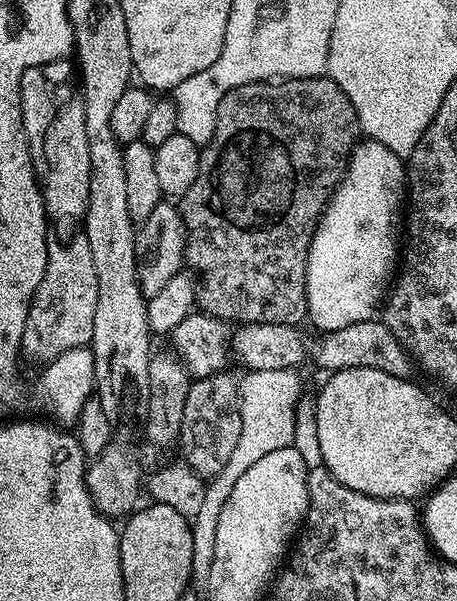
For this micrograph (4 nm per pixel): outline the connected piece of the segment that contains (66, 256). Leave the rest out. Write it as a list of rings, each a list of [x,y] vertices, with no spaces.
[[[73,236],[68,240],[54,241],[49,247],[45,275],[29,305],[20,353],[37,362],[53,362],[68,350],[77,350],[80,346],[88,347],[92,343],[95,328],[95,300],[99,300],[99,279],[95,276],[95,260],[91,260],[91,248],[85,237]]]

